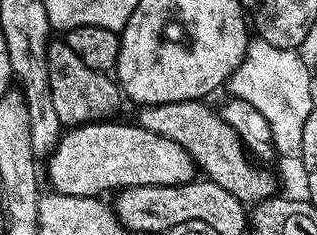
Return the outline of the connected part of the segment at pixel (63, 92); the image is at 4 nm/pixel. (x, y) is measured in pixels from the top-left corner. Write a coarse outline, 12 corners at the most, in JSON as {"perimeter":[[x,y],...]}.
{"perimeter":[[62,40],[49,64],[68,127],[123,112],[111,66],[88,64]]}

